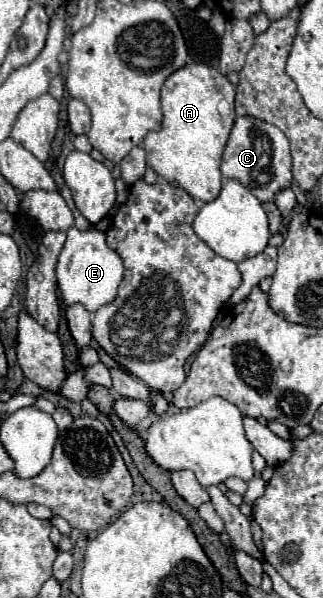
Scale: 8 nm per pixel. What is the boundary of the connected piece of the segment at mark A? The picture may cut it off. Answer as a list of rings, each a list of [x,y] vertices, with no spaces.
[[[185,64],[175,70],[161,88],[161,130],[145,136],[147,166],[167,182],[181,186],[193,198],[211,202],[221,190],[221,156],[235,122],[235,86],[217,68]]]

